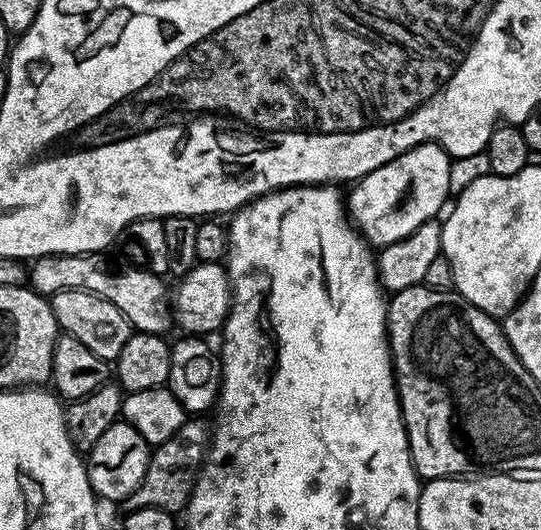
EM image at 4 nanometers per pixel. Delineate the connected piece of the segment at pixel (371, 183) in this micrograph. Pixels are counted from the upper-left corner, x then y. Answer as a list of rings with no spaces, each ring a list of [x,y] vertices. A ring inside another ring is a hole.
[[[424,142],[383,164],[383,168],[375,168],[375,172],[357,179],[350,189],[354,190],[347,194],[347,214],[370,247],[395,244],[403,240],[403,236],[411,236],[419,224],[434,221],[442,213],[445,197],[451,194],[450,163],[450,156],[442,146]]]

